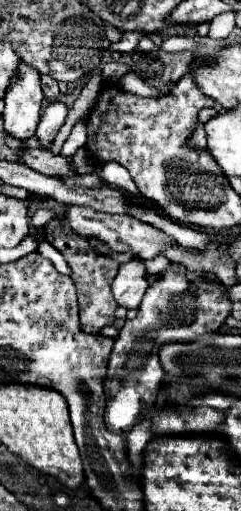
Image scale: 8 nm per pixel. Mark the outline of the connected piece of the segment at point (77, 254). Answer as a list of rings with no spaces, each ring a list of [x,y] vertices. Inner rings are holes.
[[[49,225],[43,229],[43,235],[49,243],[53,243],[55,247],[59,247],[59,251],[63,253],[65,261],[69,263],[69,267],[73,269],[71,279],[77,287],[77,297],[79,297],[79,323],[81,329],[85,333],[99,333],[103,327],[113,325],[115,321],[115,309],[117,303],[111,295],[111,281],[115,279],[117,271],[119,271],[119,263],[111,257],[103,257],[87,237],[81,237],[79,233],[71,231],[69,225]],[[61,227],[61,229],[57,229]]]

